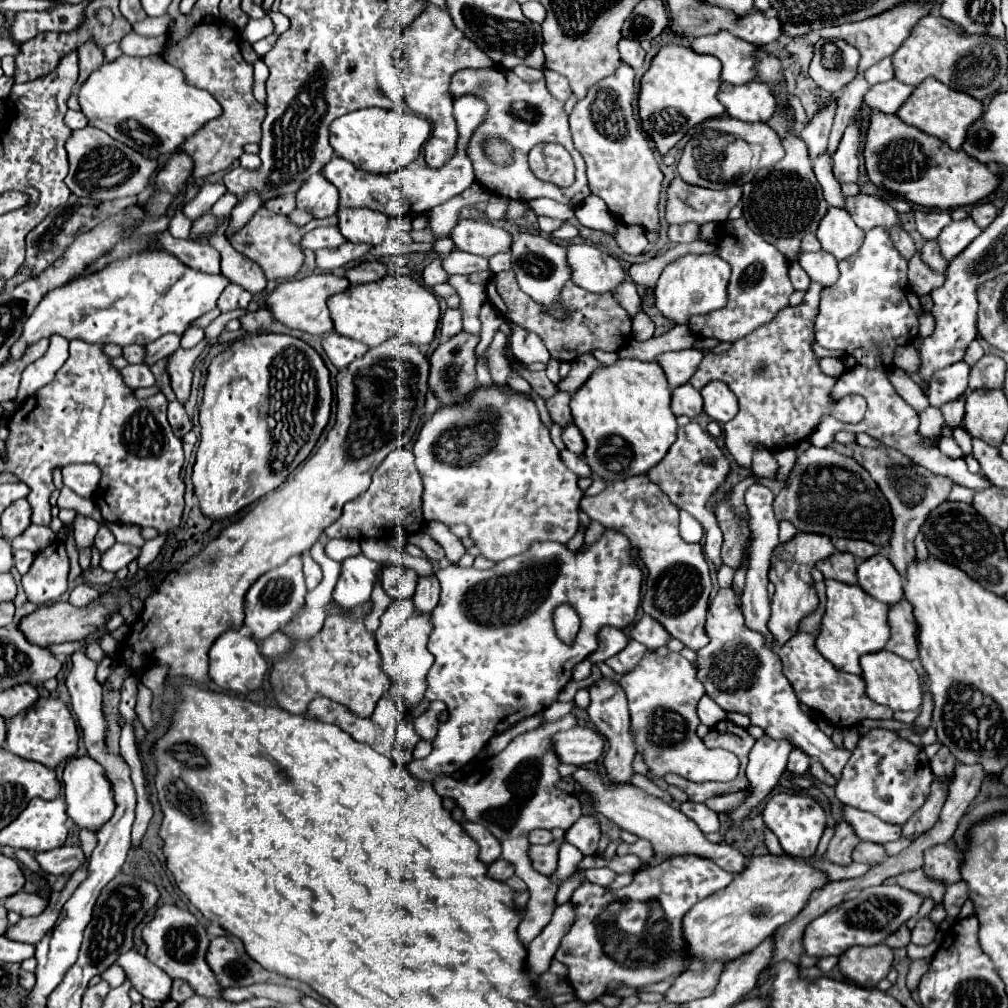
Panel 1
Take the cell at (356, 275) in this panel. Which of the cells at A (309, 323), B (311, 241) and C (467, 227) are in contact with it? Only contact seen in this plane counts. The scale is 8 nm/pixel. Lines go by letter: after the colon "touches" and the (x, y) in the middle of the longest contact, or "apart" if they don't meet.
A: touches (347, 279)
B: apart
C: apart

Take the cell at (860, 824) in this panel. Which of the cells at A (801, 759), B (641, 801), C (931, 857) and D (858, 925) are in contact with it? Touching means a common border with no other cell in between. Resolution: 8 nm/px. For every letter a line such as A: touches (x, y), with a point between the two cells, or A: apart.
A: apart
B: apart
C: apart
D: apart

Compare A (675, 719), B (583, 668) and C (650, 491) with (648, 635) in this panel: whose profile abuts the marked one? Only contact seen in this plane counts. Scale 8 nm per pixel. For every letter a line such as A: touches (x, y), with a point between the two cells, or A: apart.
A: touches (657, 648)
B: apart
C: touches (658, 622)

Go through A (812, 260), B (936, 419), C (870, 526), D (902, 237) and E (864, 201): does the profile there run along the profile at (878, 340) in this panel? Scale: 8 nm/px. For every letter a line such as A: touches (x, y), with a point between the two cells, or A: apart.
A: touches (837, 278)
B: touches (919, 426)
C: touches (818, 446)
D: touches (896, 247)
E: touches (877, 226)

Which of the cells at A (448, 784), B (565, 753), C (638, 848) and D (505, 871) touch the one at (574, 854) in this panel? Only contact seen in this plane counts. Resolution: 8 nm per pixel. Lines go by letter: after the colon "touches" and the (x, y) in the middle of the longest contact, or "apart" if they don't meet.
A: touches (553, 882)
B: apart
C: apart
D: apart

